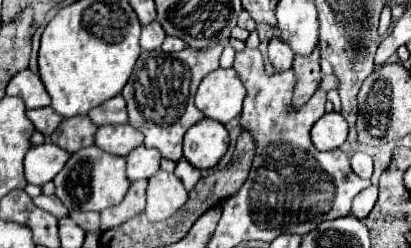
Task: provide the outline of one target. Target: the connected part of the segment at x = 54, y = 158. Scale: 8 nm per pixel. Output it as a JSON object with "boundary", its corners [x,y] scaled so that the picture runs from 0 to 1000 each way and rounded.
{"boundary":[[[122,569],[73,593],[73,609],[58,633],[63,730],[78,746],[107,746],[127,730],[151,690],[165,641],[170,641],[170,617],[161,617],[156,601],[146,601]]]}

